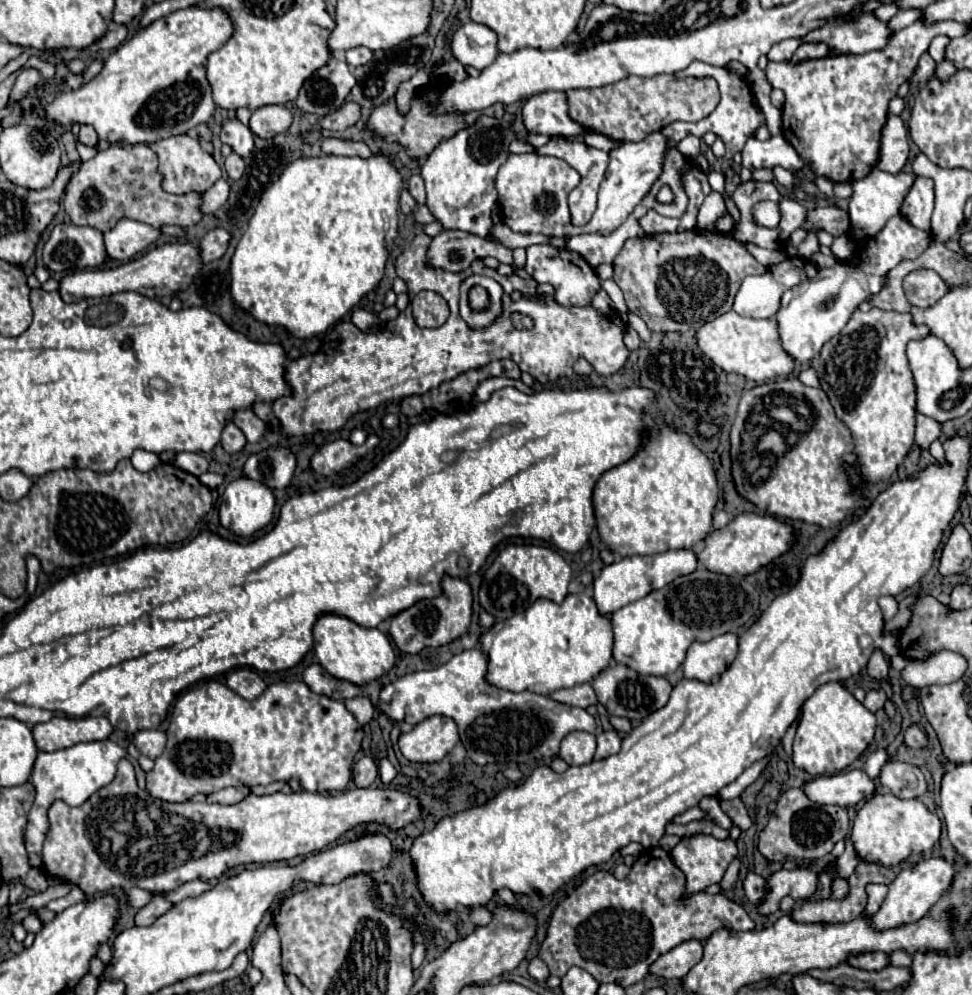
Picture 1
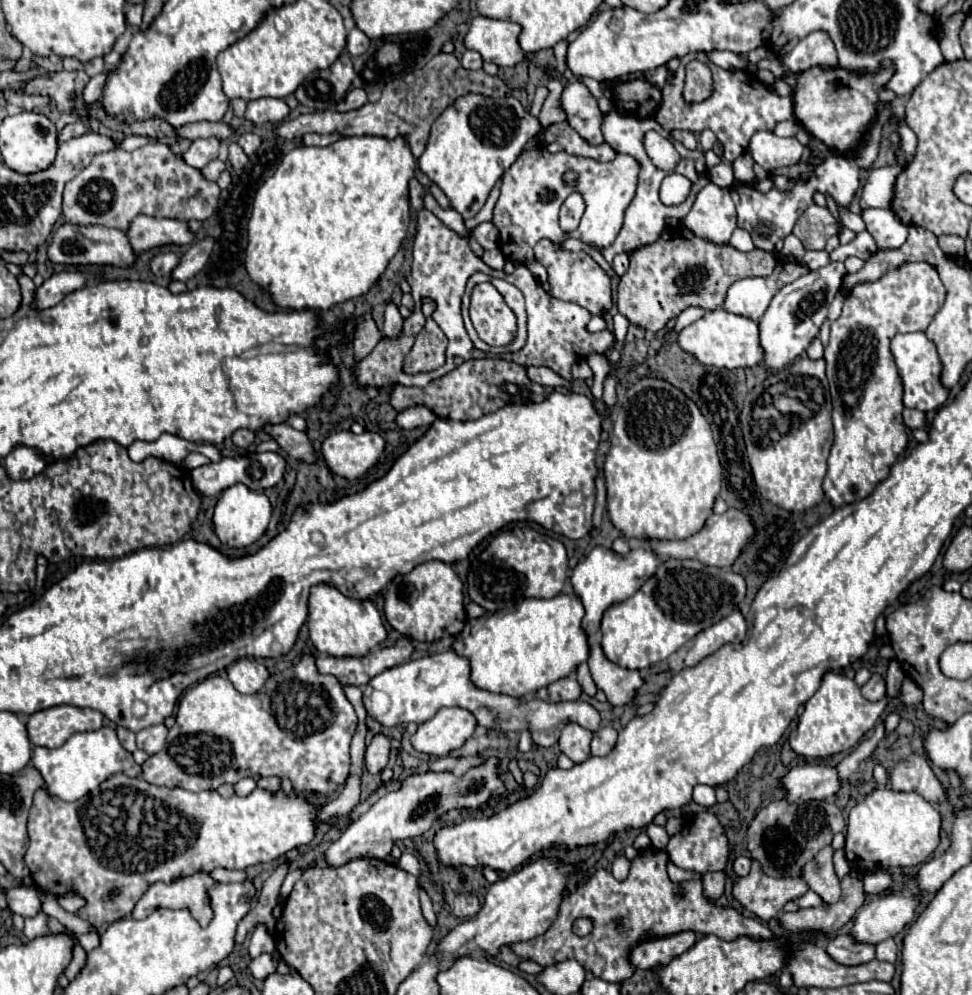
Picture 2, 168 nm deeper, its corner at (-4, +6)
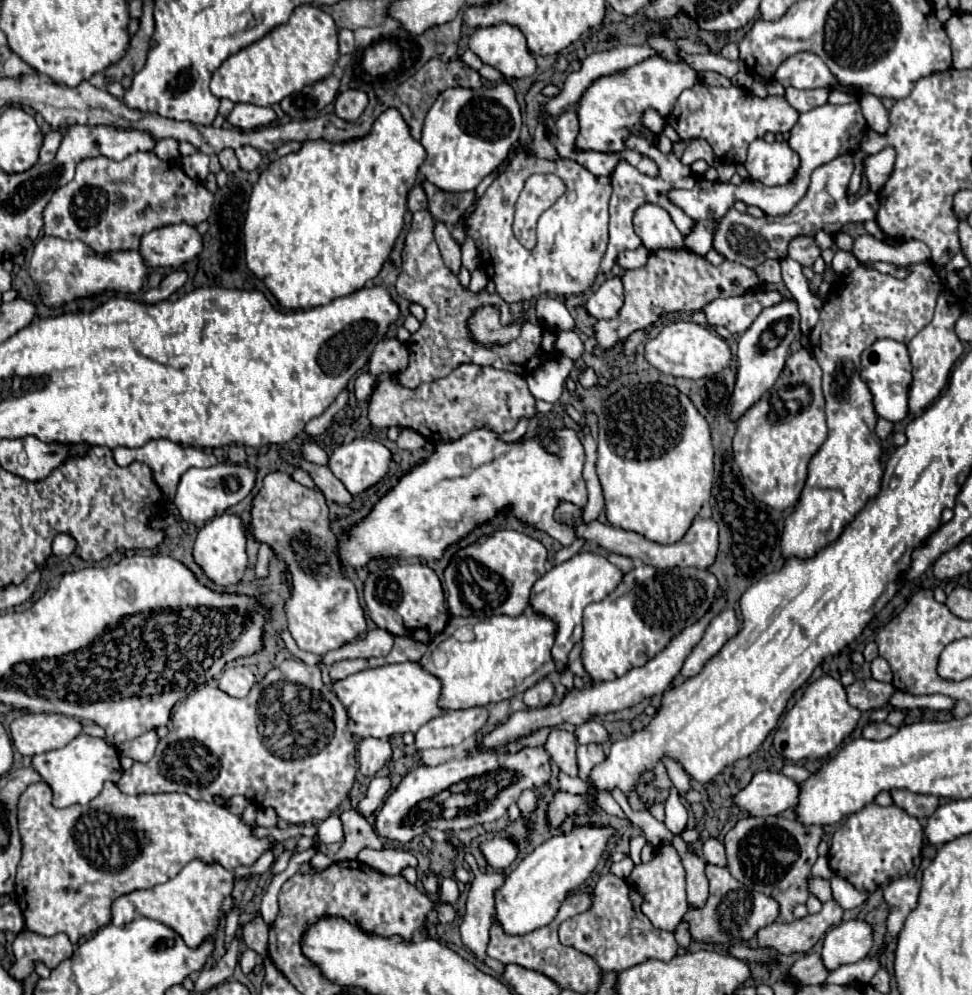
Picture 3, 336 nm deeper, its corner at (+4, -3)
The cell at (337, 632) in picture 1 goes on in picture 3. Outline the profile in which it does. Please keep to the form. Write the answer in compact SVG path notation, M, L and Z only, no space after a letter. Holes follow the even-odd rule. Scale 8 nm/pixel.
M269 473L263 479L263 489L253 501L251 515L255 537L269 543L293 573L293 593L285 607L289 633L299 649L325 655L365 635L365 613L353 581L343 577L345 573L337 557L337 539L329 529L329 509L323 493L295 483L285 473Z

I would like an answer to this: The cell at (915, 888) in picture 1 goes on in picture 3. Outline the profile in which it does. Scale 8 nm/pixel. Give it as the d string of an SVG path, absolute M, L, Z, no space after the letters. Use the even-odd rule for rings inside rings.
M847 921L833 927L825 935L823 943L823 963L829 971L863 959L873 947L873 925L867 921Z

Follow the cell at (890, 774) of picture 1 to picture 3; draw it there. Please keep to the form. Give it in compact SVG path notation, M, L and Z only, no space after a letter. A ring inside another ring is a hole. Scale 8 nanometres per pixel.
M891 791L891 797L897 807L905 809L917 819L927 819L935 813L939 799L935 795L915 795L911 791Z

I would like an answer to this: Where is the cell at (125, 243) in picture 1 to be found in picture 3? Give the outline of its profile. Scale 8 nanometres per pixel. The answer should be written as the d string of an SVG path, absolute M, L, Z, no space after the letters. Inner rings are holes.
M187 223L167 225L141 235L139 253L149 267L179 267L201 253L201 235Z

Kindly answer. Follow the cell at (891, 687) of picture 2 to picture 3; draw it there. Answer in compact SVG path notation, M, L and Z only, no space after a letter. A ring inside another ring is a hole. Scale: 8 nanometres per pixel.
M877 657L871 663L871 671L873 671L873 679L881 681L881 683L891 683L891 669L889 663L883 657Z

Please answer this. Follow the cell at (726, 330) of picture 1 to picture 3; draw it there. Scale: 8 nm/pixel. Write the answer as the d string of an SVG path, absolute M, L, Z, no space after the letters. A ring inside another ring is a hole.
M679 321L679 323L665 325L661 329L661 333L647 343L645 357L661 373L667 373L673 377L701 379L701 377L715 375L715 373L727 369L733 355L731 355L729 343L723 337L719 337L717 333L705 329L697 323L691 323L691 321Z

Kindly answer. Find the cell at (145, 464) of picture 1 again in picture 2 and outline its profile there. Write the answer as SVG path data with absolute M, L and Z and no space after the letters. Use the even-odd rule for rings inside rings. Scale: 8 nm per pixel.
M167 432L161 434L155 442L133 442L127 450L129 450L131 458L155 456L155 458L163 458L165 462L171 462L175 466L183 466L187 454L191 454L191 452L199 452L213 462L223 458L223 454L213 444L205 444L205 442L195 444L195 442L189 442L175 434L167 434Z

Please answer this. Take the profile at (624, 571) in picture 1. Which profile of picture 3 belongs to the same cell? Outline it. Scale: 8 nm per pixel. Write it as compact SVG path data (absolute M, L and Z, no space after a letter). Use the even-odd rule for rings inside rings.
M581 551L569 561L553 567L547 571L531 591L531 607L541 613L551 617L557 623L557 639L553 645L553 659L557 665L557 673L563 673L567 667L567 655L573 649L575 643L583 639L583 609L595 601L603 601L605 595L615 591L615 587L623 581L623 571L609 563L603 555L599 553L589 553Z

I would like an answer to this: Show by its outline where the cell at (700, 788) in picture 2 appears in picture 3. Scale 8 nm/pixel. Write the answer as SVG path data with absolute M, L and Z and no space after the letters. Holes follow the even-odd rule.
M663 759L663 765L667 767L667 773L669 773L669 779L673 781L673 785L677 787L677 791L683 795L683 793L689 793L691 791L691 779L689 775L671 759Z

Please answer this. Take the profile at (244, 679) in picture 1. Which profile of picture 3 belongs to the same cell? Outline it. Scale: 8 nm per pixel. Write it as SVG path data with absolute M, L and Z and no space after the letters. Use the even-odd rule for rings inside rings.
M243 665L229 667L221 673L217 683L219 683L219 689L231 697L245 697L255 685L255 675L251 673L249 667L243 667Z

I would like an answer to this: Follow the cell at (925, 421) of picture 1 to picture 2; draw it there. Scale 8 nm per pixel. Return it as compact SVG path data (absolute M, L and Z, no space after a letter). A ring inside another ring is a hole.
M905 408L903 410L903 424L905 428L913 430L913 428L923 428L925 426L925 414L921 410L911 410L911 408Z

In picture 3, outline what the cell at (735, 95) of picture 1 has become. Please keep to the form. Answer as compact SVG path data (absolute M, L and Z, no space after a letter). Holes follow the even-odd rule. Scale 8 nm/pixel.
M697 81L693 87L685 89L671 113L667 115L667 125L671 125L683 141L693 137L705 139L715 157L727 163L743 163L747 157L747 147L751 141L765 137L765 133L787 133L797 123L799 113L785 101L785 97L765 97L759 99L747 89L737 85L731 87L711 87L705 81Z

